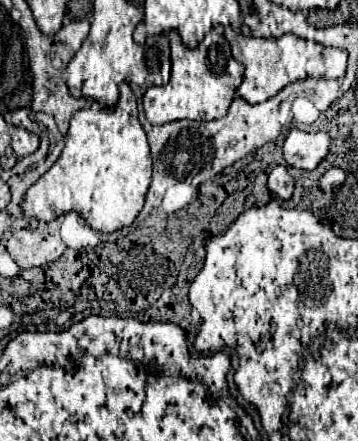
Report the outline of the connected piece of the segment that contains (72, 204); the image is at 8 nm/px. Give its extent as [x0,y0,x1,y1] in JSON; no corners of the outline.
[22,83,152,233]

